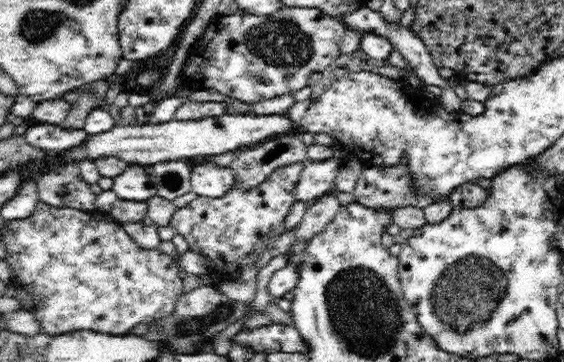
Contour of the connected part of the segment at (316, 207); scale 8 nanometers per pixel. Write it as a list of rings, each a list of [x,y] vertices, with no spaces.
[[[327,194],[307,205],[303,220],[296,228],[295,239],[310,240],[315,234],[323,232],[325,226],[331,222],[339,210],[341,203],[335,194]]]

